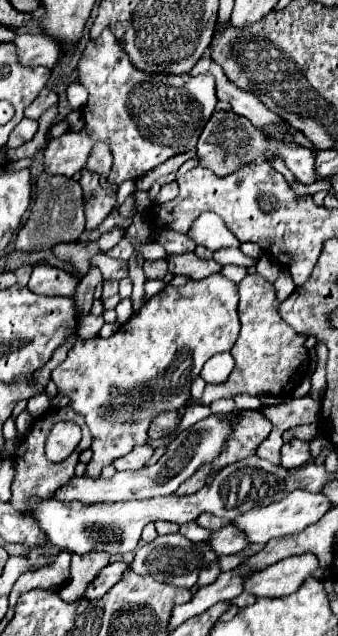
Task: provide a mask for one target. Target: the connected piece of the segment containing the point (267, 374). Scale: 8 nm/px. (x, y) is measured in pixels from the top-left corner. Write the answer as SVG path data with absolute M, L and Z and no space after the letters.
M258 273L249 274L239 285L239 319L241 333L237 343L231 349L235 357L235 369L229 379L221 385L207 385L201 405L211 405L215 399L233 397L235 393L247 395L289 395L307 375L309 371L309 351L305 349L307 335L293 331L279 317L279 301L275 295L275 287Z

